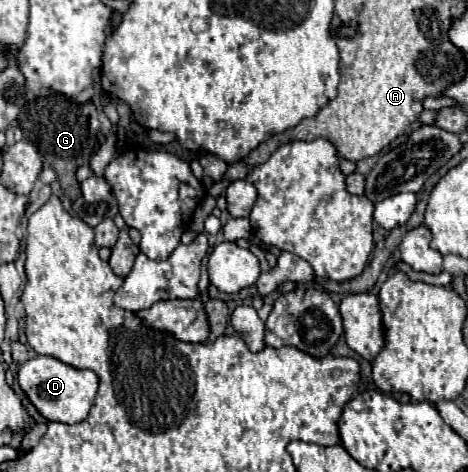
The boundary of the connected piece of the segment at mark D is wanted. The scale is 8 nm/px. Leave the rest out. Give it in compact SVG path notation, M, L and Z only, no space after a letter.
M32 357L26 363L22 363L18 369L18 383L44 419L60 423L84 421L98 389L98 379L94 371L78 371L54 357Z

